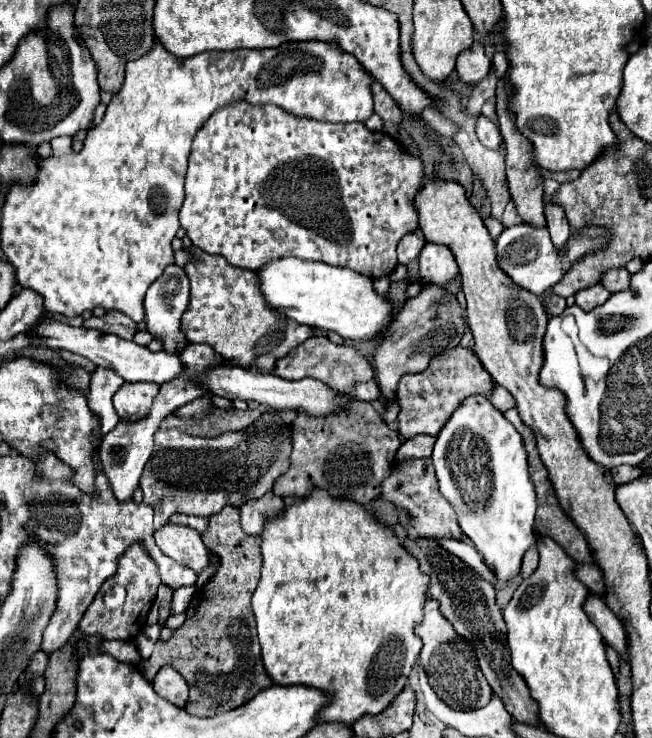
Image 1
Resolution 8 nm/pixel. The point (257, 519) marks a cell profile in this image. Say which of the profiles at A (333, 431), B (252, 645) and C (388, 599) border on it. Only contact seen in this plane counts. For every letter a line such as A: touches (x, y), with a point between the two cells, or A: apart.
A: touches (278, 495)
B: touches (242, 527)
C: touches (273, 518)

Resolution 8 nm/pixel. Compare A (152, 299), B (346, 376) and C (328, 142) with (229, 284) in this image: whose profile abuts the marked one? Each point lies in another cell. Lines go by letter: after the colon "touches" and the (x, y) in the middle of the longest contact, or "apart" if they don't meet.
A: touches (186, 308)
B: touches (289, 351)
C: touches (224, 257)

